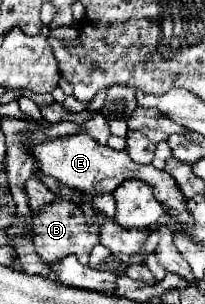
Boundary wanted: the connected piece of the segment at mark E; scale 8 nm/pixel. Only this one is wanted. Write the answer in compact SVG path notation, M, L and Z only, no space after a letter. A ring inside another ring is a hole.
M23 131L19 133L23 139L23 145L27 149L27 153L35 159L37 163L37 173L41 175L51 175L57 181L61 181L63 185L69 185L73 189L85 191L89 195L103 195L103 193L111 193L115 187L119 187L125 179L137 177L143 179L147 183L151 183L157 191L159 201L163 201L163 205L169 207L169 213L179 217L179 221L189 221L189 213L185 209L185 197L179 193L175 181L171 181L171 175L167 171L159 171L153 165L141 165L131 161L129 153L123 151L115 151L107 145L97 143L93 137L87 137L85 133L81 135L65 135L65 137L47 137L41 143L33 141L33 131Z

